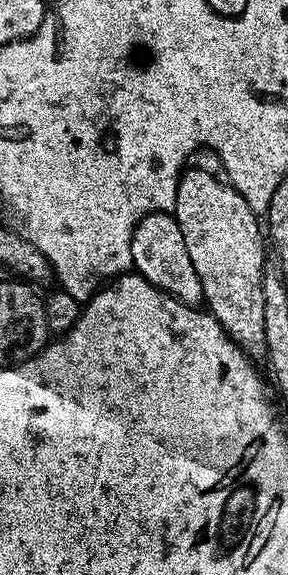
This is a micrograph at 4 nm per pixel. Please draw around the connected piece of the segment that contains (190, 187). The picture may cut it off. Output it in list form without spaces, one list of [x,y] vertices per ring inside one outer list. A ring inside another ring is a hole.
[[[191,168],[180,173],[174,215],[178,226],[182,226],[190,263],[198,273],[198,282],[202,282],[203,303],[222,331],[245,354],[256,358],[265,351],[266,342],[262,326],[266,302],[262,298],[266,232],[261,217],[246,206],[246,198],[227,179],[211,176],[204,168]]]

